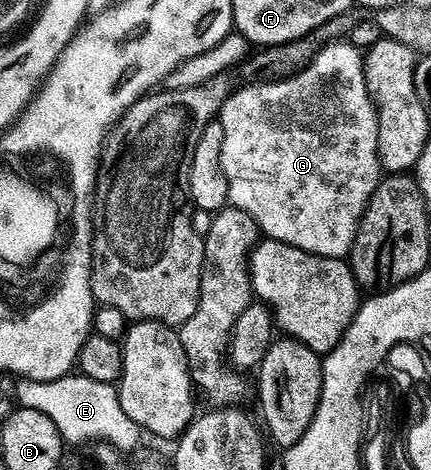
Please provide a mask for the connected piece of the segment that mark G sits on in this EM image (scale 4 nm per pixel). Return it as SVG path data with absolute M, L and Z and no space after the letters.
M346 40L332 42L331 45L324 46L321 52L317 52L315 59L301 72L294 74L293 77L280 82L262 81L257 83L256 86L240 85L223 102L223 106L219 109L217 115L217 121L223 129L223 135L221 136L221 168L225 172L225 180L229 184L227 201L230 205L241 208L241 212L249 215L260 231L268 238L284 242L290 246L296 246L317 256L346 259L351 253L355 232L359 227L359 221L365 212L367 202L373 196L373 192L381 181L381 167L379 153L377 152L377 118L375 116L375 106L371 103L371 97L365 84L363 54Z

